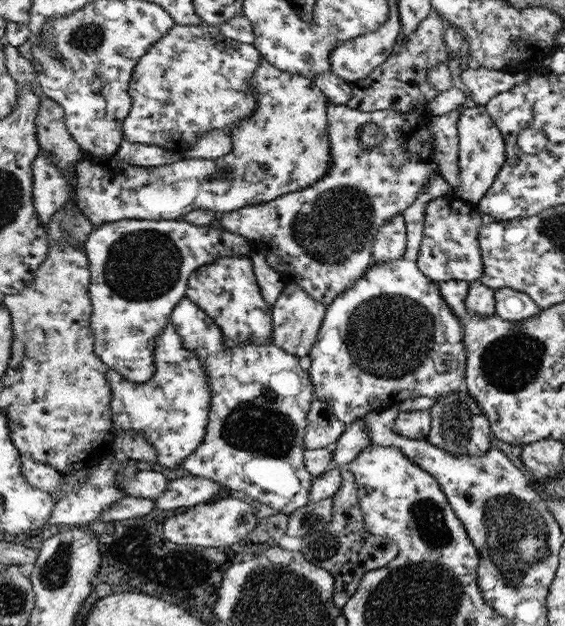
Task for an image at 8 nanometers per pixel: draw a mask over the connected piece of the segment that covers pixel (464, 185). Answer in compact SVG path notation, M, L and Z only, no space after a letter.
M486 107L462 108L457 120L459 136L458 166L460 166L460 185L454 188L454 192L462 200L470 200L479 204L488 188L496 180L498 172L506 162L506 138L496 128L490 114L486 114Z

